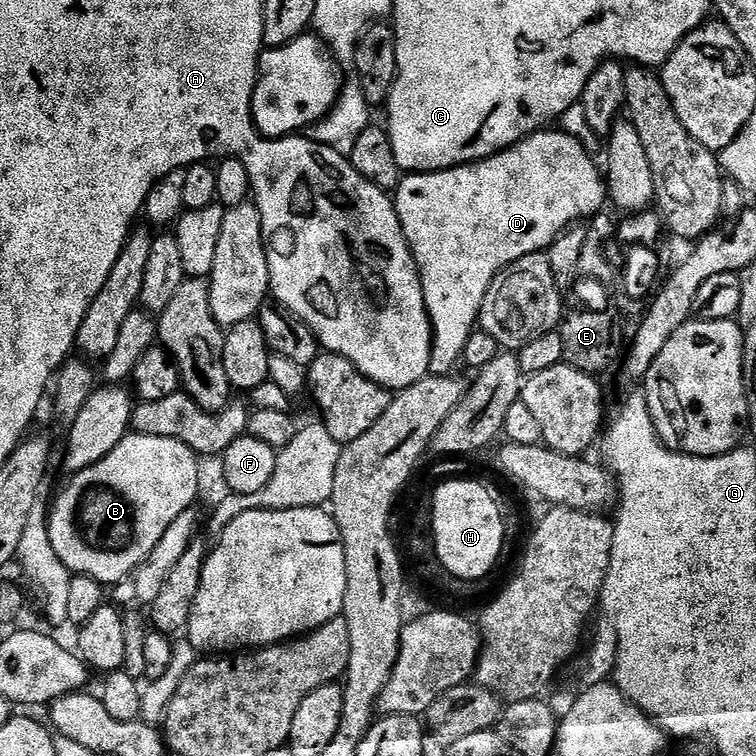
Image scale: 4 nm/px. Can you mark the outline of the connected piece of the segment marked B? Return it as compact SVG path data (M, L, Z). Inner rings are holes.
M129 434L106 458L81 472L67 477L68 485L55 493L48 513L50 543L68 571L78 576L89 576L105 586L114 586L130 570L134 570L150 555L154 546L170 530L170 522L178 514L193 507L200 492L200 464L196 453L180 440Z

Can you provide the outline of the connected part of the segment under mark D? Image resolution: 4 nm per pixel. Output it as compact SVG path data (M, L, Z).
M541 130L530 134L525 140L520 140L517 144L512 144L502 149L501 152L494 153L493 156L487 156L485 160L474 160L470 164L460 164L456 168L447 168L441 172L417 172L405 175L394 193L396 213L402 222L402 230L406 234L406 242L410 246L412 257L416 260L416 268L420 272L422 282L422 294L428 307L428 317L432 319L432 353L428 371L433 376L447 376L456 370L456 362L458 364L461 361L466 342L473 339L474 329L480 319L480 307L486 298L486 290L490 290L490 282L506 265L513 264L515 260L526 254L544 252L564 229L583 221L580 220L583 216L595 217L596 213L605 207L606 180L601 169L600 172L596 169L597 161L590 154L586 154L582 142L570 138L570 134L559 130L548 131L552 130Z

